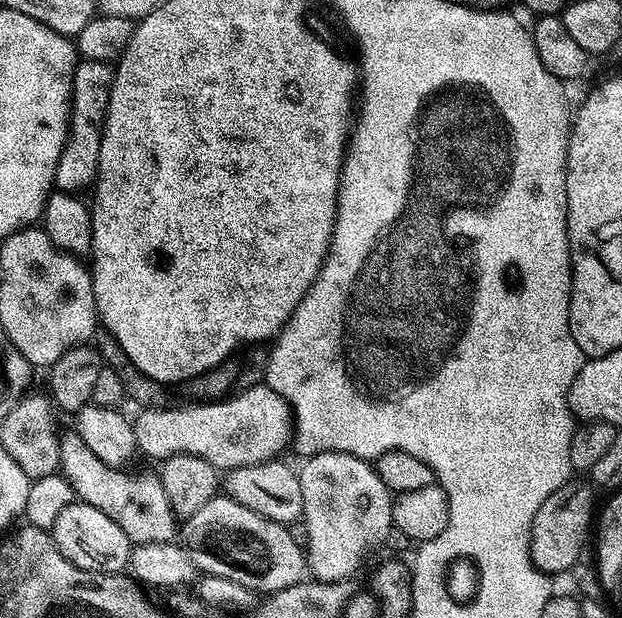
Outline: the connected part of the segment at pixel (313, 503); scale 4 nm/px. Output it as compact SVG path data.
M317 452L316 455L307 457L303 461L304 465L299 465L300 485L302 486L302 506L304 507L304 515L302 517L302 525L304 524L304 532L308 535L308 544L306 540L306 568L315 579L322 582L338 582L339 580L347 580L355 577L355 572L359 570L360 563L371 554L375 548L383 549L387 542L387 535L393 528L392 523L392 501L393 493L389 492L388 487L382 482L382 478L378 478L375 467L369 461L359 460L356 456L351 456L345 452Z

